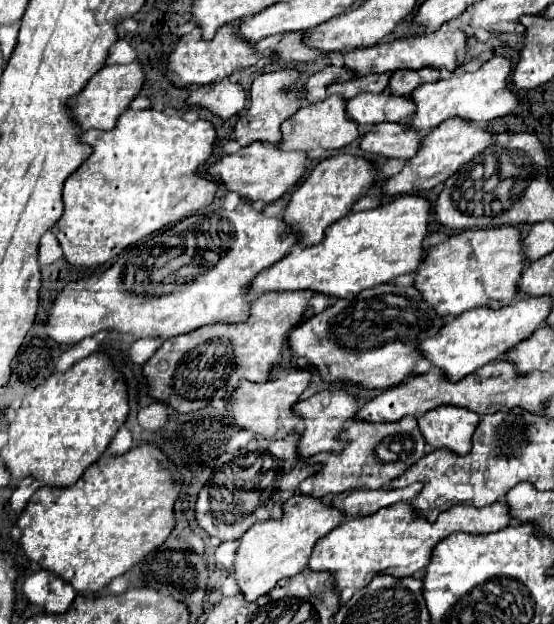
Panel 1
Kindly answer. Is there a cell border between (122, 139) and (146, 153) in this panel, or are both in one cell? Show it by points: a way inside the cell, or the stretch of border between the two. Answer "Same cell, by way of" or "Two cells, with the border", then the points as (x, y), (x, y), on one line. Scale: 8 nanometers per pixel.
Same cell, by way of (145, 146)

